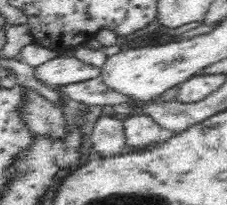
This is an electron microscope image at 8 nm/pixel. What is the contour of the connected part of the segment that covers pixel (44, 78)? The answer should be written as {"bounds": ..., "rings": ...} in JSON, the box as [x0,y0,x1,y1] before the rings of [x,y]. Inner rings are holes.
{"bounds":[35,53,101,85],"rings":[[[61,53],[35,67],[36,78],[44,84],[64,85],[78,83],[101,76],[101,68],[74,55]]]}

